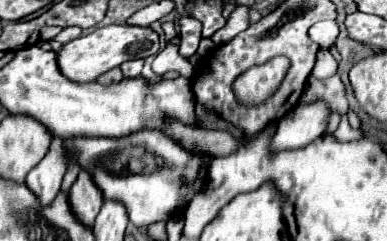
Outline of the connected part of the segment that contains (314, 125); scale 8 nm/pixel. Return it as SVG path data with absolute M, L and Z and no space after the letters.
M325 102L299 104L287 118L281 118L277 132L271 140L271 152L305 148L317 136L325 134L329 118L329 106Z

